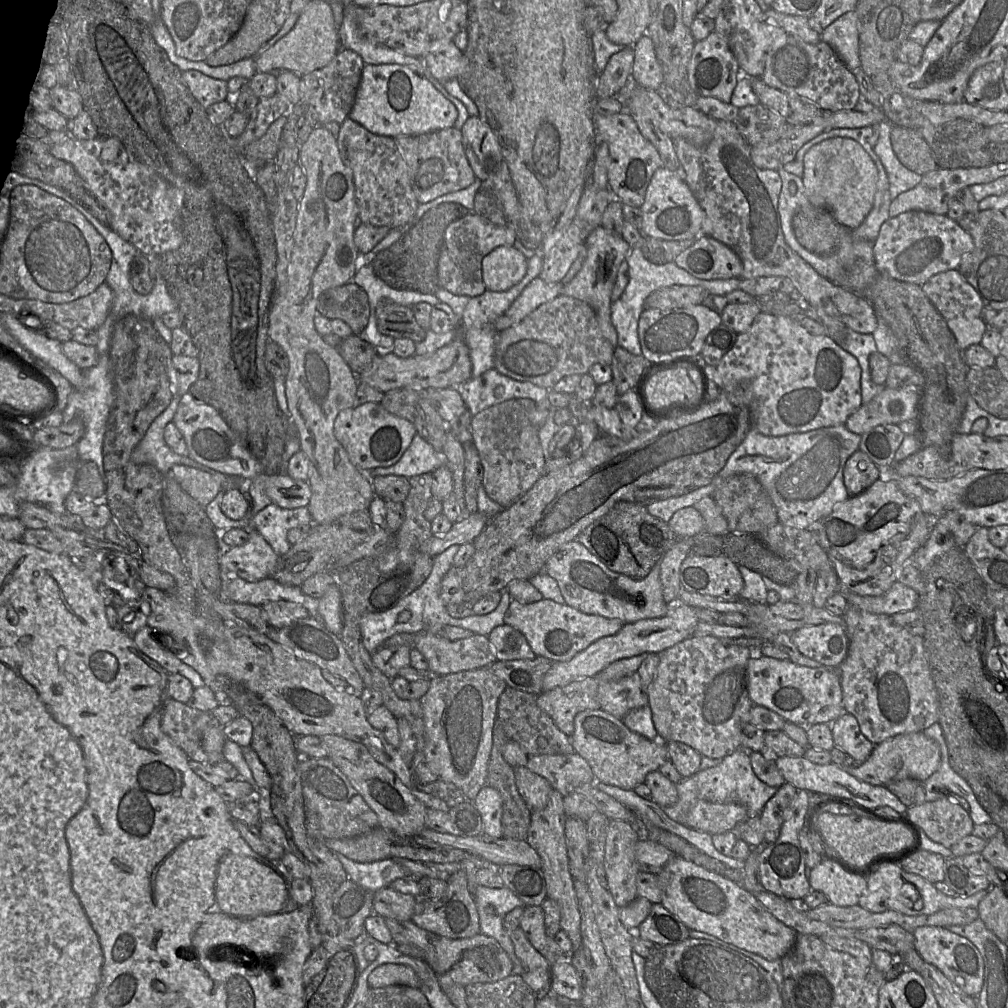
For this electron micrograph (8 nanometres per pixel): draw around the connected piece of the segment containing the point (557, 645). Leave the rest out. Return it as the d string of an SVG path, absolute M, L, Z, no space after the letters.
M546 598L529 604L511 599L504 615L504 624L519 630L536 656L543 656L554 662L570 660L591 643L604 636L616 634L624 626L620 620L586 614L566 603L560 604Z

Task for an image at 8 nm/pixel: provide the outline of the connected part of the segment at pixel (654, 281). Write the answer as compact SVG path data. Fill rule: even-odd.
M632 248L626 257L628 264L629 281L621 297L611 303L611 322L617 331L618 346L621 346L634 355L641 355L641 347L638 336L638 321L644 310L646 298L654 291L672 285L701 286L710 295L725 296L739 289L740 278L702 280L695 278L684 269L678 267L674 262L656 265L648 261L642 254L640 248Z

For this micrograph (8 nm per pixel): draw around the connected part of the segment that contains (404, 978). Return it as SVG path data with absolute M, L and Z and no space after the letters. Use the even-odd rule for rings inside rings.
M386 963L375 968L368 977L370 988L381 988L390 985L420 988L420 981L415 971L402 964Z

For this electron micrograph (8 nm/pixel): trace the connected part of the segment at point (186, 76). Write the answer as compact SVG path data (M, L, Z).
M196 70L182 72L182 79L194 98L207 109L212 104L226 100L227 82L208 77Z

